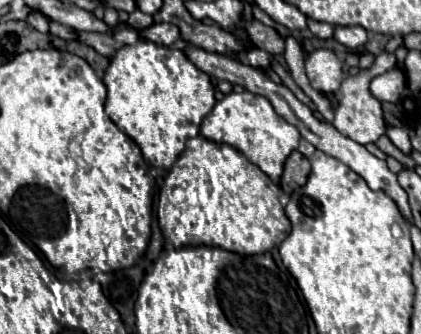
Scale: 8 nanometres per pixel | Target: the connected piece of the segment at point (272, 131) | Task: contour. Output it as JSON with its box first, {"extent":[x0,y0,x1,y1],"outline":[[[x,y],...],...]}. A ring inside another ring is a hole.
{"extent":[200,90,300,184],"outline":[[[248,90],[230,92],[220,102],[216,102],[212,112],[202,120],[200,134],[212,142],[224,142],[234,146],[264,174],[268,174],[274,184],[278,184],[282,176],[286,158],[292,150],[298,148],[300,142],[300,132],[296,130],[296,126],[288,124],[282,116],[278,116],[266,98],[252,94]]]}

